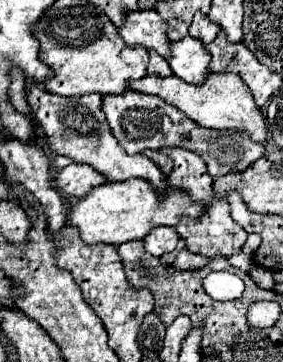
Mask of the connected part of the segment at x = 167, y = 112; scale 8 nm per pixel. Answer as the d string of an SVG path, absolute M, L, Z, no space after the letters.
M127 90L123 94L105 94L101 110L111 126L113 136L117 138L117 142L123 146L127 154L139 154L145 148L157 150L161 146L179 146L201 154L213 178L219 178L229 172L245 170L251 162L261 158L265 152L263 144L253 142L247 132L203 128L193 120L189 120L181 110L165 104L157 96L149 96L143 92Z

